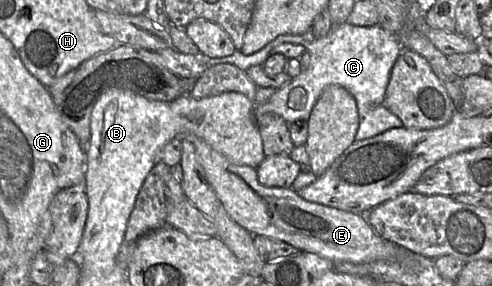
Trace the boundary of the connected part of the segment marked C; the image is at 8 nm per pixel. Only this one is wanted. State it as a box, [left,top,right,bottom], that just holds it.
[199,23,404,141]

